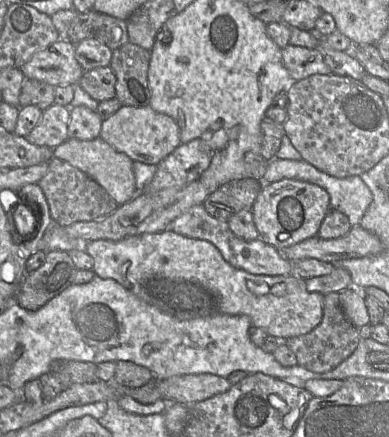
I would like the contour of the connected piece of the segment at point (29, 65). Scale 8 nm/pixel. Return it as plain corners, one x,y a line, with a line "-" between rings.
60,39
20,67
25,79
35,79
54,87
79,83
84,71
75,58
75,44

